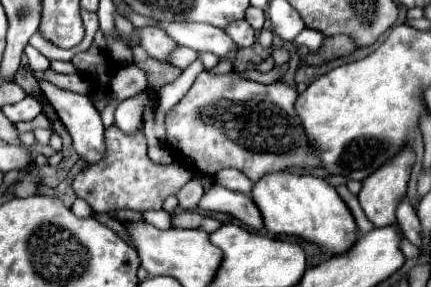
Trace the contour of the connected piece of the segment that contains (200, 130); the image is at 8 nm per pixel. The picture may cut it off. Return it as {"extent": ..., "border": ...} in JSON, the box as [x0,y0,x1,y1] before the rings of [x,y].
{"extent":[164,70,316,182],"border":[[[208,70],[200,72],[192,88],[186,96],[166,112],[164,128],[166,128],[166,144],[176,148],[186,162],[192,162],[194,170],[204,172],[208,176],[216,176],[224,168],[234,168],[246,174],[252,182],[260,180],[270,172],[284,170],[288,166],[312,166],[316,168],[316,152],[304,140],[304,130],[294,112],[294,102],[298,92],[284,82],[274,84],[258,84],[242,78],[238,72],[228,74],[212,74]]]}

